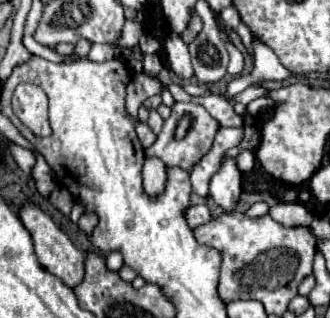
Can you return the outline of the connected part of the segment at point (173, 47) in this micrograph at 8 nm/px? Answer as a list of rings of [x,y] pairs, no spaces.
[[[168,35],[164,41],[164,49],[166,49],[166,57],[168,57],[168,65],[170,69],[182,77],[182,79],[190,79],[193,77],[193,67],[191,63],[190,51],[188,45],[182,41],[180,35]]]

